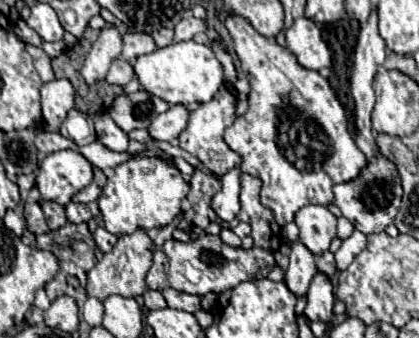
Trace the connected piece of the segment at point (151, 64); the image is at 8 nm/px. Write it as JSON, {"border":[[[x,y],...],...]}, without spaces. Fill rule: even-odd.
{"border":[[[195,41],[171,43],[163,49],[155,49],[155,53],[137,57],[137,61],[133,63],[133,71],[147,93],[167,101],[169,105],[189,107],[197,103],[207,103],[223,83],[223,69],[213,51],[207,45]]]}

